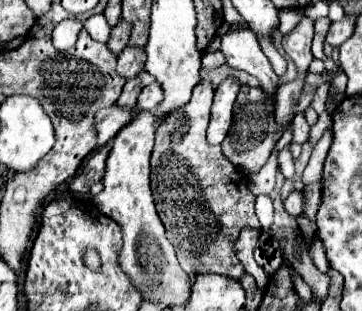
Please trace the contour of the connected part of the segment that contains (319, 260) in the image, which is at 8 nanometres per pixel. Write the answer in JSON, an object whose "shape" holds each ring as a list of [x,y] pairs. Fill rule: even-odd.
{"shape":[[[314,234],[314,240],[312,240],[310,246],[308,246],[308,254],[310,254],[314,266],[316,266],[322,274],[328,274],[330,262],[326,260],[326,252],[324,252],[324,248],[322,248],[322,240],[318,240],[318,234]]]}

